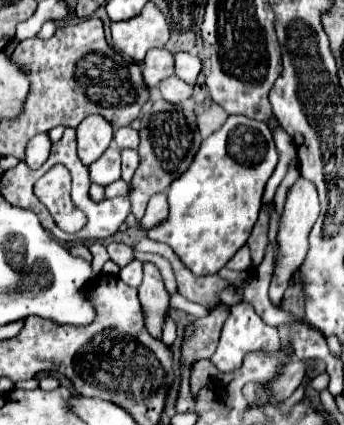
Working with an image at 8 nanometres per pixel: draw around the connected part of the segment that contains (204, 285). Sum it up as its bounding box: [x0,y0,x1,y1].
[135,237,231,309]

